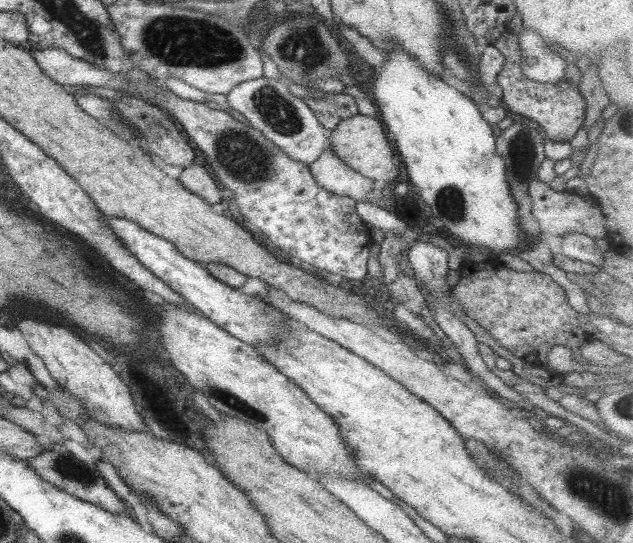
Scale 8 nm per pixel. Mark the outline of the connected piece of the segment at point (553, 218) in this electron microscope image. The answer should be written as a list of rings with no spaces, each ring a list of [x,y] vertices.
[[[531,181],[528,186],[528,195],[532,200],[531,213],[544,233],[550,235],[564,235],[564,233],[583,233],[592,239],[606,237],[604,235],[604,215],[597,206],[587,204],[578,194],[570,192],[556,192],[548,183]]]

